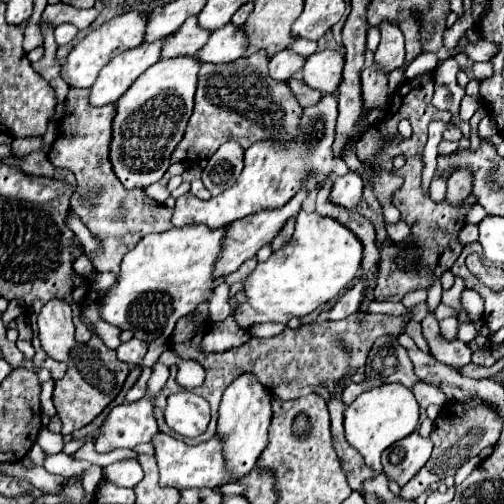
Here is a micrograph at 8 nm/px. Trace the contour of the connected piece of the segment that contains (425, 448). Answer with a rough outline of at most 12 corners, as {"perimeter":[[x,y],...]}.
{"perimeter":[[418,432],[382,454],[384,474],[404,486],[428,462],[432,442]]}

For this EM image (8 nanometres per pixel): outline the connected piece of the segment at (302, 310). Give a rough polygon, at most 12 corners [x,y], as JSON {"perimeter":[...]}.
{"perimeter":[[300,212],[292,240],[244,282],[240,328],[340,298],[364,246]]}

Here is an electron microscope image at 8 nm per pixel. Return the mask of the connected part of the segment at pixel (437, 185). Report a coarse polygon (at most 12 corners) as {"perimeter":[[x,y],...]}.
{"perimeter":[[450,167],[433,178],[429,194],[434,201],[446,199],[447,180],[456,168]]}

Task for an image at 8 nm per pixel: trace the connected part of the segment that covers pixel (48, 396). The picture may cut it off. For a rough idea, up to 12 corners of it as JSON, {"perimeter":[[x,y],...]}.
{"perimeter":[[54,382],[42,384],[41,410],[46,416],[54,416],[52,388]]}

